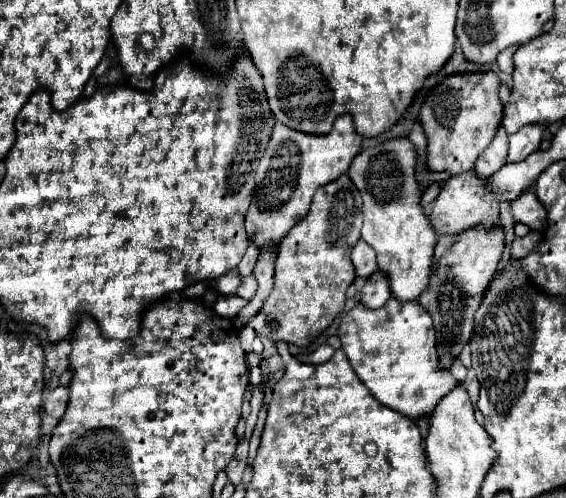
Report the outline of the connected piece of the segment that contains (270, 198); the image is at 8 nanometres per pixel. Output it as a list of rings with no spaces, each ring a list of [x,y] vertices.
[[[339,115],[327,135],[309,135],[283,123],[275,123],[269,147],[257,167],[257,185],[251,207],[245,215],[249,237],[261,249],[265,243],[279,241],[303,215],[307,215],[317,187],[347,173],[353,157],[361,151],[361,135],[353,127],[351,115]]]

